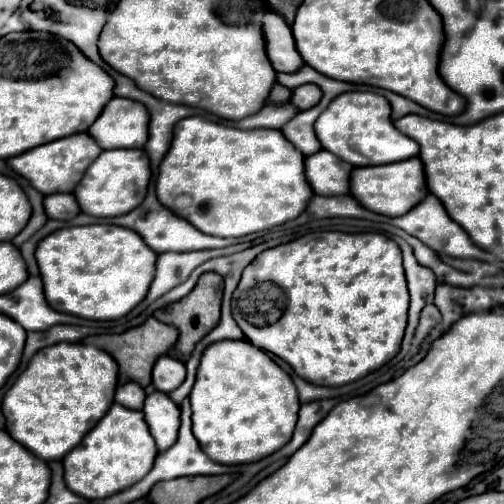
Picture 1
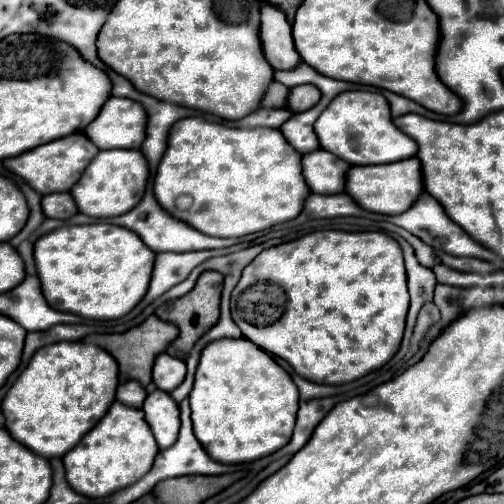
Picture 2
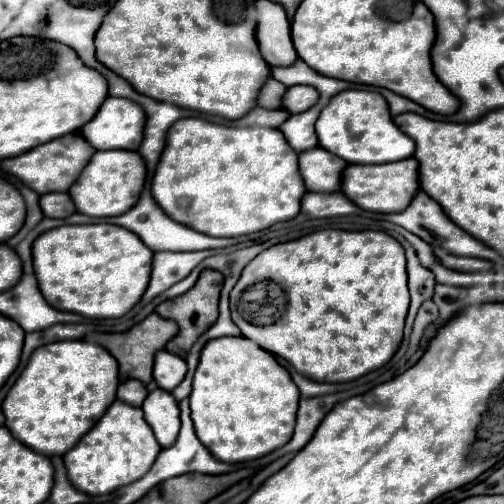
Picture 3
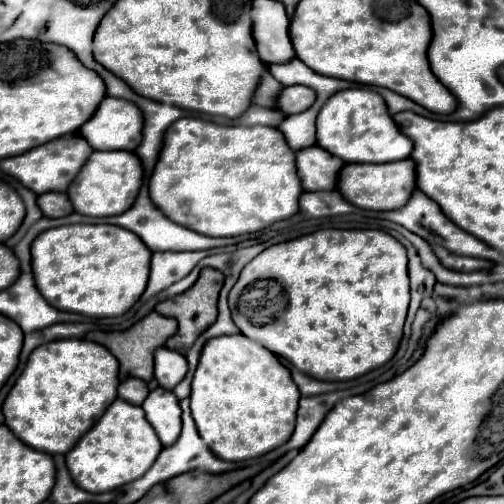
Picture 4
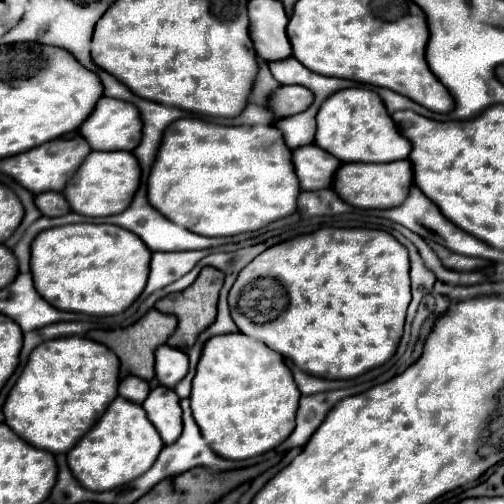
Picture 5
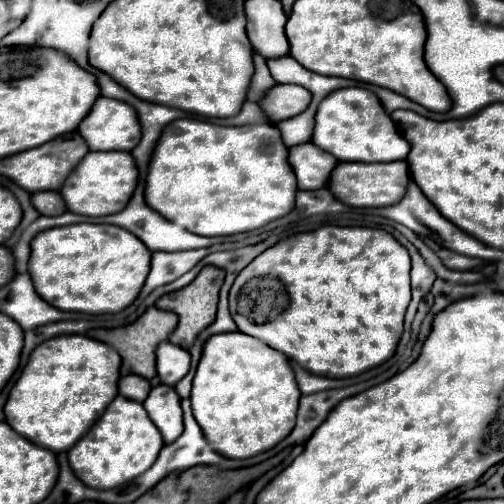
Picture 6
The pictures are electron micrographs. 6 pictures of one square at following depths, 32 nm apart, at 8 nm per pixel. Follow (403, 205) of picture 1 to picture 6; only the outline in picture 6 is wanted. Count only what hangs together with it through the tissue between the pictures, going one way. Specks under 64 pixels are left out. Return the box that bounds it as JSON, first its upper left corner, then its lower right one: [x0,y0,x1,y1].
[328,160,410,208]

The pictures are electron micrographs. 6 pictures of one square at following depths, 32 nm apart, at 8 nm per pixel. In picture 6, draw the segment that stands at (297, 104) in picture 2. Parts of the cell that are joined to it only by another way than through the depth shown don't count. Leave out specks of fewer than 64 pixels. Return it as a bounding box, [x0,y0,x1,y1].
[262,84,312,124]

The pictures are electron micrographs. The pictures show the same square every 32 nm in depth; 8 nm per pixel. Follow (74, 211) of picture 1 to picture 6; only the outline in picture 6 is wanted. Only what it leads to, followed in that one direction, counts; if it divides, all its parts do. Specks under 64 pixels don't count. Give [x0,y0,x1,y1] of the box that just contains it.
[32,192,68,216]

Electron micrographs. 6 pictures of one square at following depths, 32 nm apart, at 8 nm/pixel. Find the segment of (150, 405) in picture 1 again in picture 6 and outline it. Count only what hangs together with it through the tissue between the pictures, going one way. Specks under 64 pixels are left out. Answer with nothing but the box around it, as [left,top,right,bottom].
[144,384,182,444]

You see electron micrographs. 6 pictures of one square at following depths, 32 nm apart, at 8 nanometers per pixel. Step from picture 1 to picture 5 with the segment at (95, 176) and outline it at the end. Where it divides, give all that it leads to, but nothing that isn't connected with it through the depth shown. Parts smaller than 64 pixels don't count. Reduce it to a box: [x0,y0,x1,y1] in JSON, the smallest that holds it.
[64,152,140,216]

